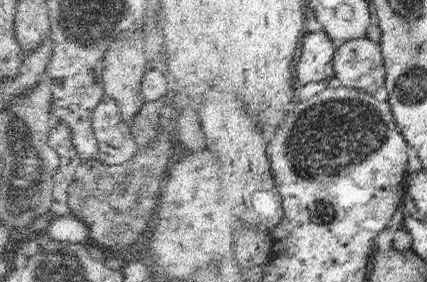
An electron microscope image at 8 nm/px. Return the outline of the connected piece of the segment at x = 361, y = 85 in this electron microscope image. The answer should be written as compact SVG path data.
M364 37L346 41L337 49L334 60L335 82L367 93L387 86L389 72L383 45Z

